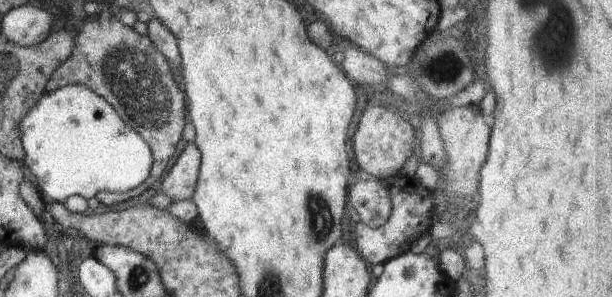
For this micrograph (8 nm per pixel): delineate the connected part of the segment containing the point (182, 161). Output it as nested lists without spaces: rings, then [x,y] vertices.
[[[193,142],[188,143],[162,181],[162,193],[173,202],[192,199],[201,164],[201,153]]]

